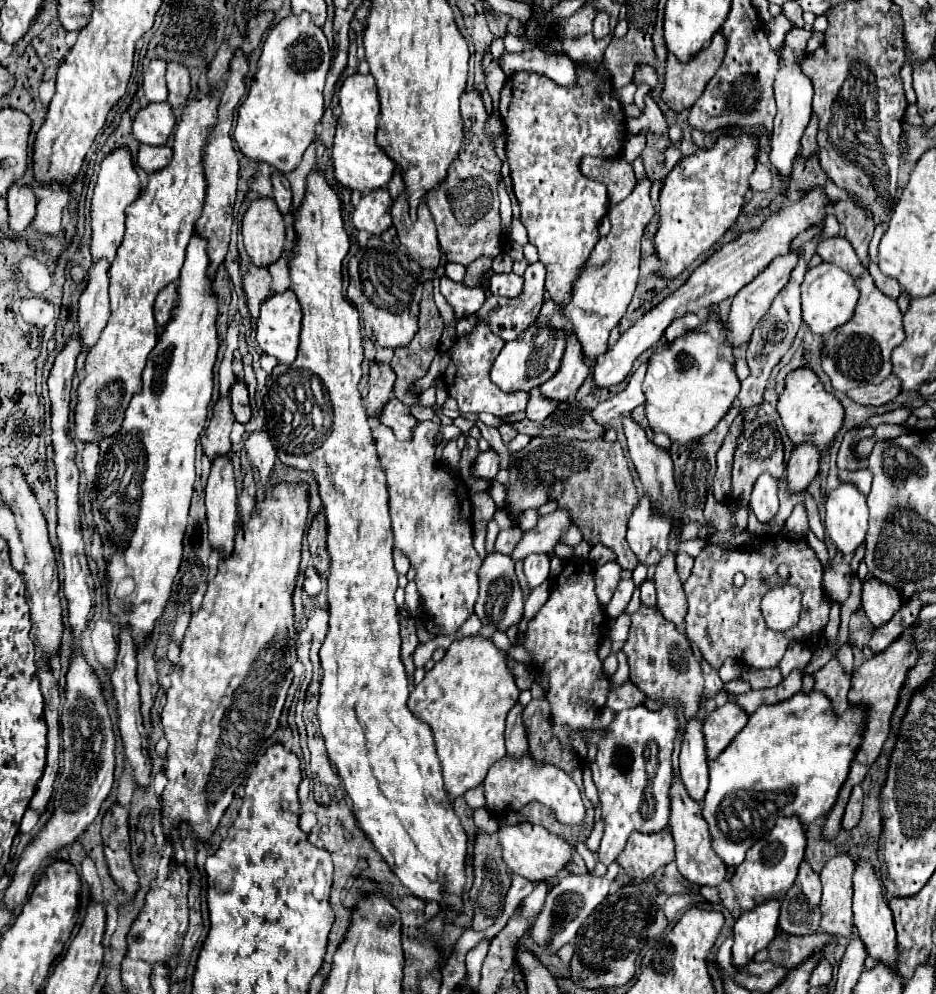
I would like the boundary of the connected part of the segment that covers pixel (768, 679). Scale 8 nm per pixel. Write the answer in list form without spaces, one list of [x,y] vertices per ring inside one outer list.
[[[743,665],[743,671],[741,671],[741,677],[745,681],[751,683],[751,689],[765,689],[765,687],[775,687],[781,683],[781,671],[777,667],[773,669],[753,669],[753,667],[747,667]]]

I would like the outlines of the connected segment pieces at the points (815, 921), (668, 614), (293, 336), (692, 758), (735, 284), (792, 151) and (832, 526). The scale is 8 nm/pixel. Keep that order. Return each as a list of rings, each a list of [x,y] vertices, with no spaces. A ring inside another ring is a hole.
[[[807,861],[799,865],[799,875],[781,901],[779,925],[785,933],[815,933],[821,921],[821,881]]]
[[[667,553],[657,564],[654,583],[657,609],[663,613],[665,619],[669,619],[675,625],[681,625],[685,621],[685,613],[687,613],[687,599],[683,593],[683,583],[679,581],[679,575],[675,569],[673,553]]]
[[[291,289],[265,299],[257,319],[259,347],[279,363],[291,363],[297,357],[301,317],[301,305]]]
[[[699,715],[687,721],[685,735],[683,735],[683,747],[679,755],[683,783],[695,801],[703,799],[707,791],[707,783],[709,783],[707,749],[705,749],[705,735],[701,735],[701,725],[703,721],[699,719]]]
[[[809,189],[807,195],[789,207],[783,207],[779,213],[771,215],[757,231],[743,233],[739,239],[723,245],[721,251],[711,255],[701,267],[693,271],[693,275],[685,281],[683,287],[679,287],[673,295],[669,295],[665,301],[655,305],[647,315],[635,321],[631,329],[627,329],[615,347],[609,347],[609,351],[601,357],[597,357],[597,363],[593,365],[593,381],[595,387],[613,387],[619,385],[631,371],[633,363],[639,359],[643,351],[653,347],[665,333],[665,329],[671,325],[673,319],[683,317],[685,313],[699,313],[709,309],[715,303],[721,303],[725,299],[731,299],[743,289],[747,283],[751,283],[757,273],[761,273],[769,261],[777,255],[785,255],[789,251],[791,241],[805,231],[809,225],[817,225],[825,217],[825,207],[829,203],[829,197],[821,189]]]
[[[783,47],[781,51],[781,69],[775,77],[775,99],[777,99],[777,117],[775,117],[775,131],[771,137],[771,153],[769,159],[771,163],[777,167],[779,179],[783,181],[783,185],[791,183],[791,173],[793,173],[793,165],[795,159],[799,155],[801,149],[801,137],[809,125],[809,119],[813,115],[811,103],[813,103],[813,85],[809,81],[809,77],[805,77],[799,69],[799,61],[801,55],[795,55],[791,49]]]
[[[841,483],[825,503],[825,531],[843,555],[853,553],[865,539],[867,503],[853,483]]]

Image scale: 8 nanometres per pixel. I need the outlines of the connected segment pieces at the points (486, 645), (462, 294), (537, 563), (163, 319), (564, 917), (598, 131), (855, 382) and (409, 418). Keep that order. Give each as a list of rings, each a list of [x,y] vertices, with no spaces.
[[[469,635],[453,641],[445,657],[439,663],[435,663],[431,671],[425,673],[425,679],[419,685],[413,687],[407,707],[413,711],[413,715],[417,715],[419,719],[431,725],[431,731],[435,735],[437,755],[443,765],[445,791],[453,799],[465,795],[467,789],[479,785],[485,779],[489,767],[501,757],[505,757],[505,737],[503,737],[505,719],[507,713],[517,703],[517,699],[519,699],[519,687],[509,667],[507,653],[499,649],[491,637],[481,637],[481,635]]]
[[[447,275],[441,277],[441,293],[455,309],[457,319],[475,313],[485,301],[485,291],[481,287],[465,287],[463,283],[451,281]]]
[[[547,553],[525,557],[523,571],[529,581],[529,587],[537,587],[549,577],[549,565],[551,565],[551,555],[547,555]]]
[[[169,283],[155,299],[155,321],[157,325],[167,325],[171,309],[177,303],[177,283]]]
[[[611,863],[607,873],[601,875],[601,877],[595,877],[595,875],[591,875],[587,871],[583,875],[571,875],[571,877],[563,877],[561,881],[557,881],[557,885],[549,891],[545,907],[539,913],[539,917],[537,917],[537,921],[535,921],[535,925],[531,929],[533,939],[537,943],[549,943],[551,951],[559,951],[565,943],[569,943],[575,937],[575,933],[581,927],[581,923],[607,897],[609,887],[611,887],[613,879],[617,877],[617,871],[619,871],[619,867],[615,863]]]
[[[581,65],[577,69],[577,75],[579,75],[577,87],[565,89],[555,85],[545,75],[517,71],[507,79],[501,91],[499,105],[503,123],[507,125],[507,155],[511,163],[513,191],[521,209],[521,223],[527,227],[529,243],[533,243],[539,249],[539,261],[547,267],[545,287],[549,295],[561,305],[569,301],[571,285],[579,275],[579,267],[585,263],[595,243],[599,241],[597,225],[601,217],[605,217],[609,211],[609,197],[605,185],[583,177],[579,163],[585,155],[619,157],[623,151],[623,143],[627,139],[623,107],[615,99],[611,83],[601,81],[601,77],[609,77],[609,73],[603,67],[591,71],[589,67]]]
[[[843,235],[823,237],[817,245],[817,255],[823,261],[833,263],[841,267],[845,273],[849,273],[861,291],[855,315],[845,325],[827,333],[831,337],[825,339],[825,347],[821,355],[823,371],[829,375],[833,389],[843,393],[869,383],[881,383],[891,373],[891,351],[905,339],[905,331],[901,323],[903,315],[897,307],[897,301],[877,289],[867,267],[861,265],[859,257],[853,253],[853,247],[849,245],[849,241],[845,241]]]
[[[391,399],[385,403],[385,409],[381,409],[379,423],[389,425],[399,441],[407,441],[411,437],[411,429],[417,425],[417,419],[409,413],[409,405],[401,405],[401,401]]]

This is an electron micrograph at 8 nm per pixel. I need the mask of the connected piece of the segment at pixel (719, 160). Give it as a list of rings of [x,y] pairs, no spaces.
[[[751,135],[719,137],[711,149],[699,149],[683,157],[665,177],[659,195],[659,229],[653,237],[655,253],[665,263],[657,271],[659,277],[679,277],[737,221],[743,195],[749,191],[749,175],[755,169],[755,151],[757,139]]]

